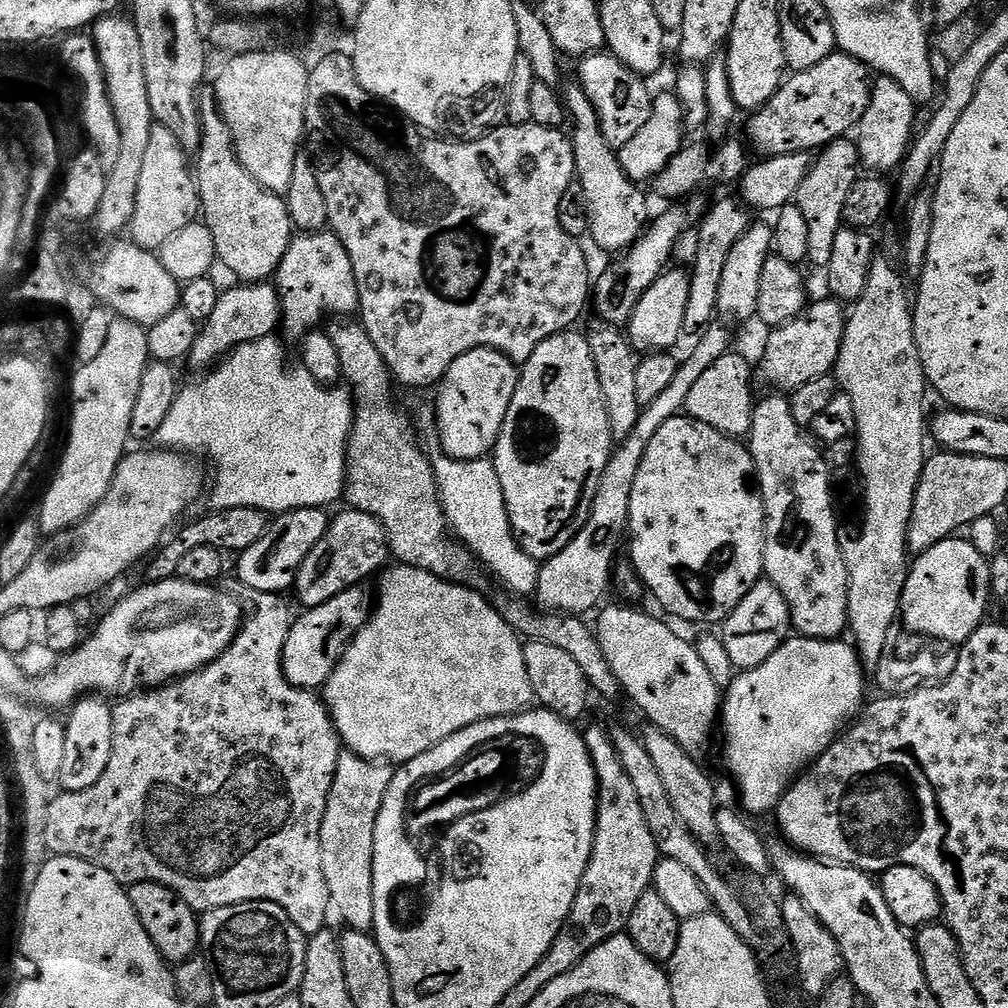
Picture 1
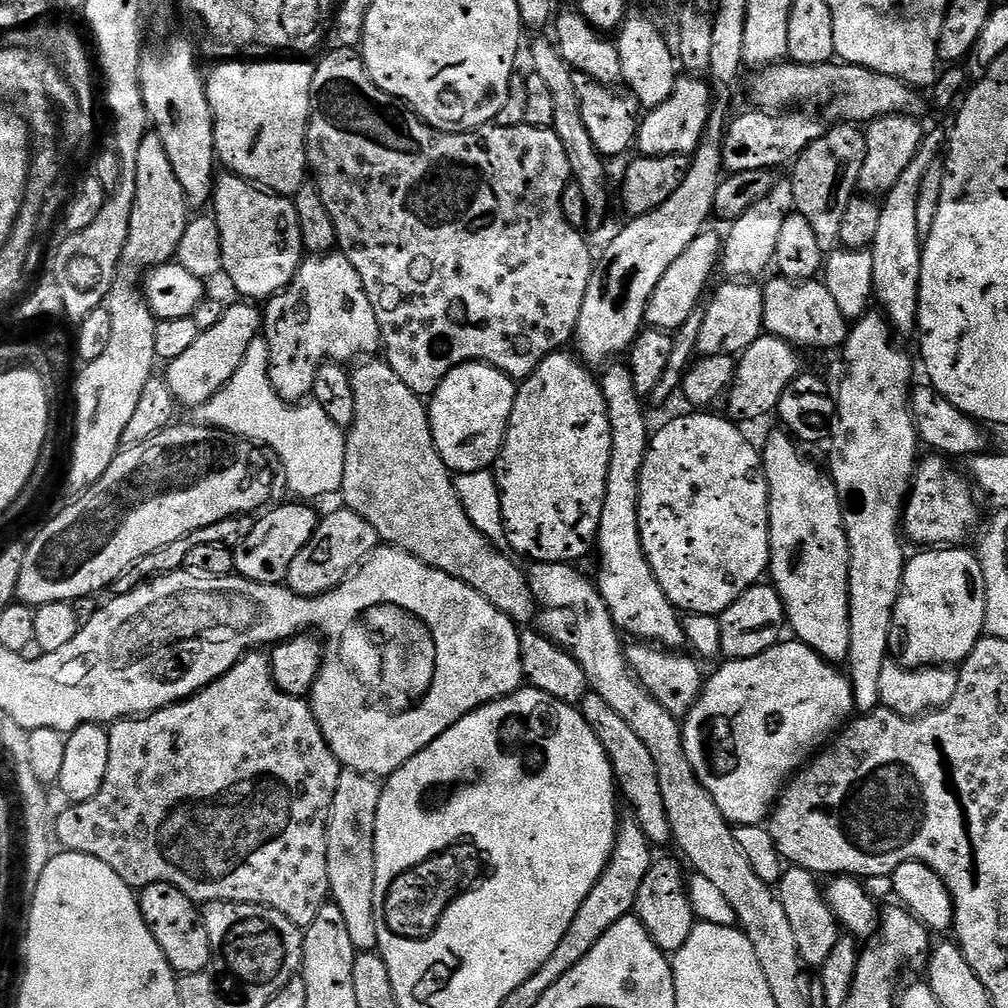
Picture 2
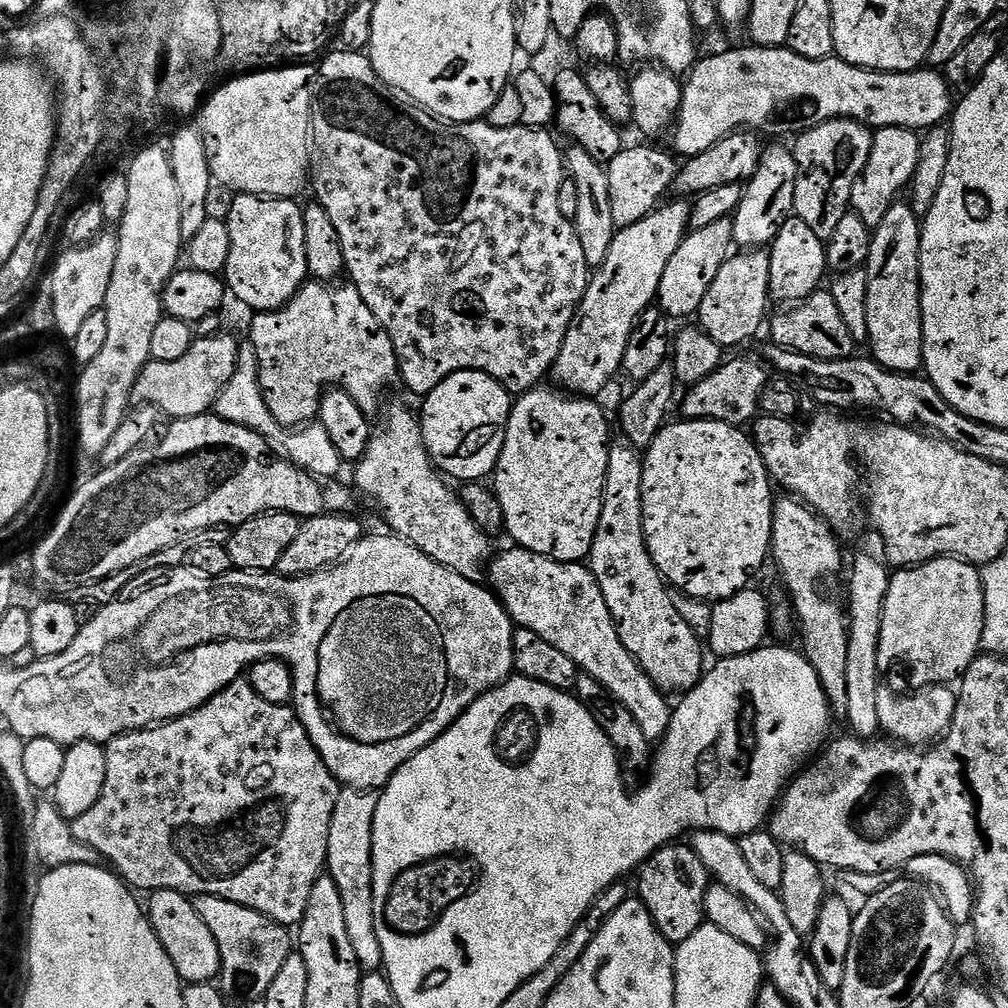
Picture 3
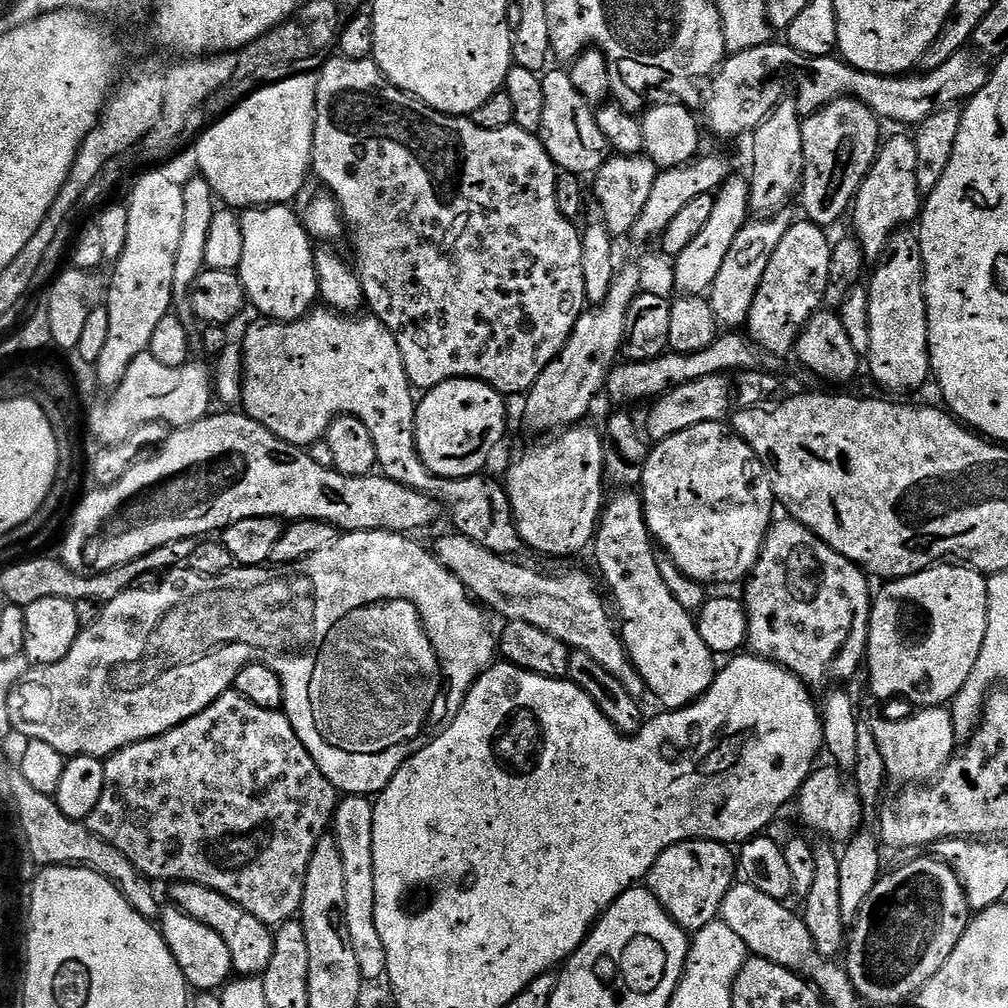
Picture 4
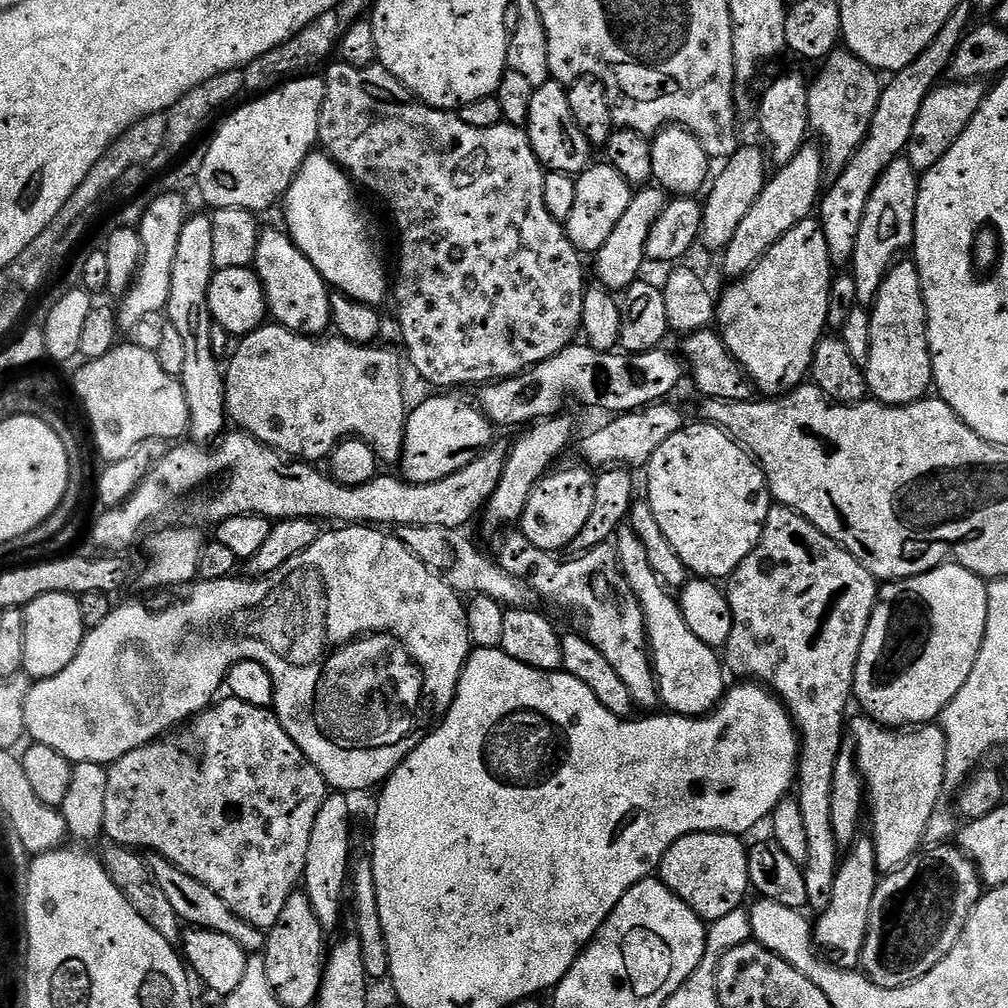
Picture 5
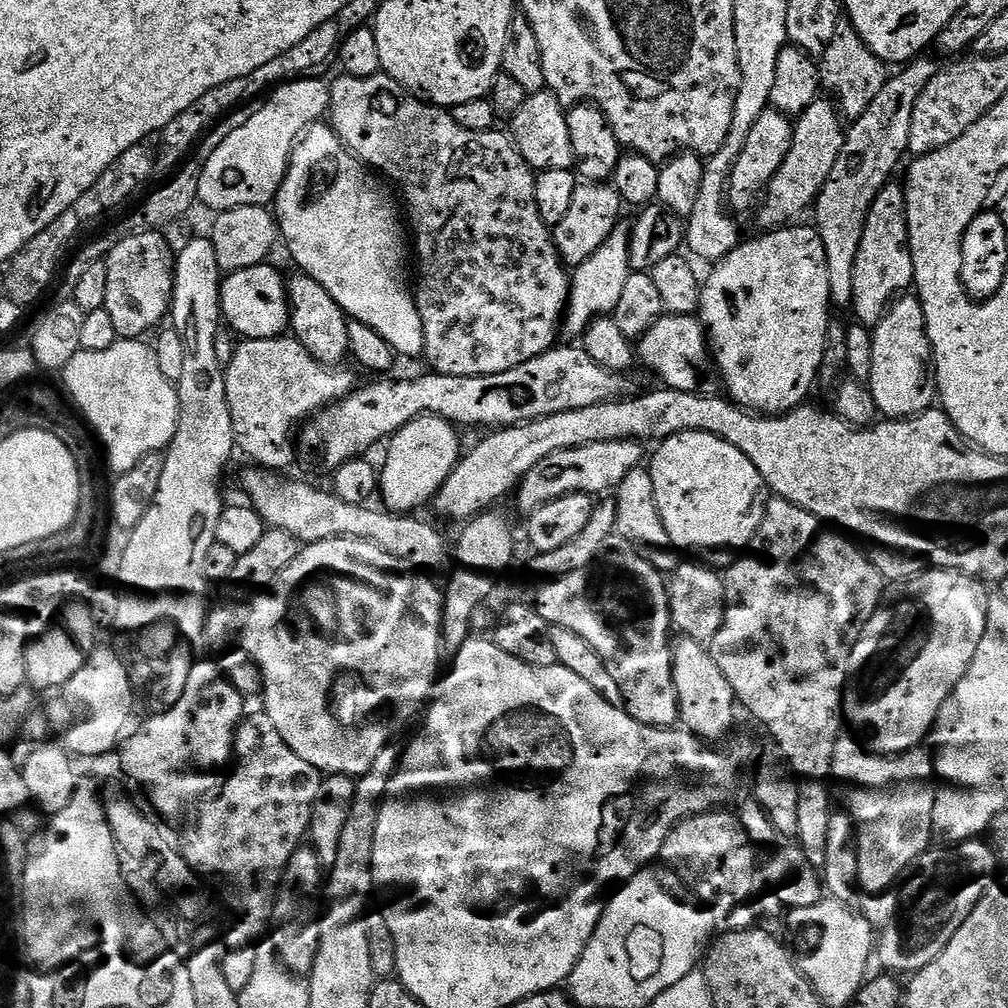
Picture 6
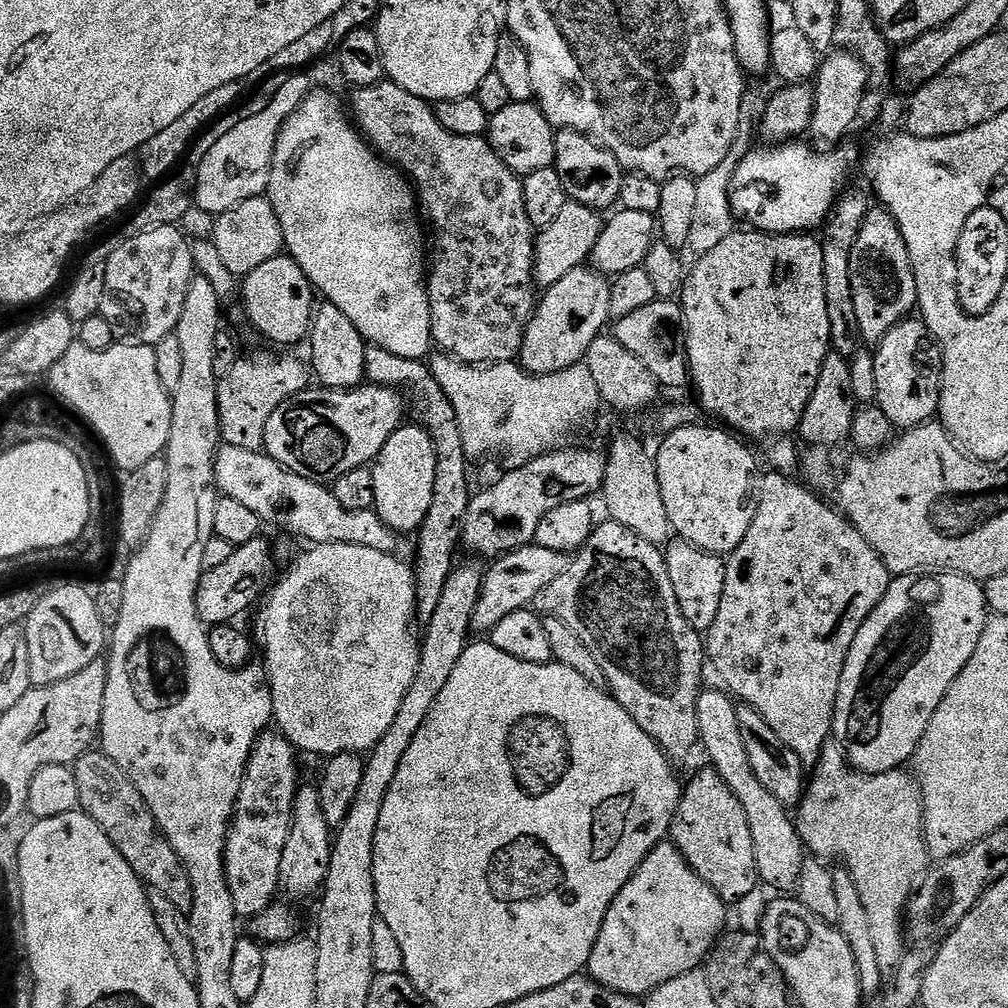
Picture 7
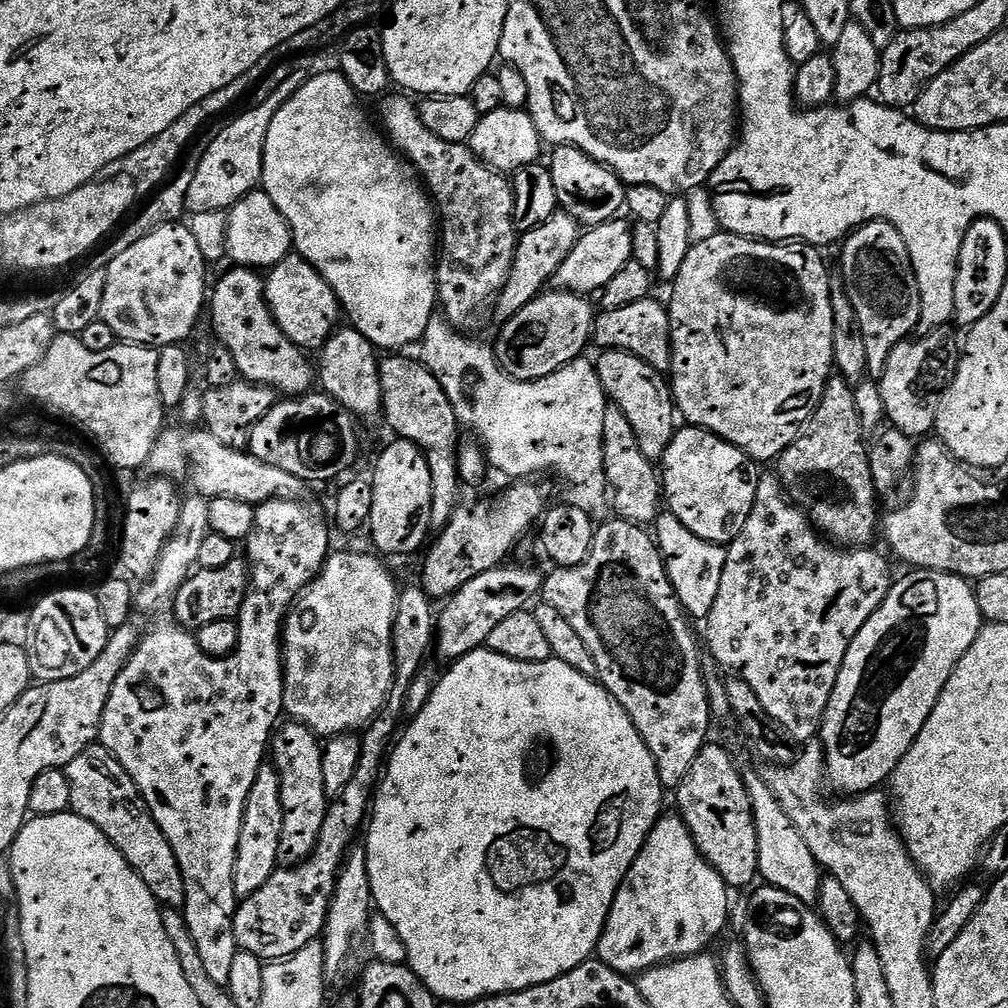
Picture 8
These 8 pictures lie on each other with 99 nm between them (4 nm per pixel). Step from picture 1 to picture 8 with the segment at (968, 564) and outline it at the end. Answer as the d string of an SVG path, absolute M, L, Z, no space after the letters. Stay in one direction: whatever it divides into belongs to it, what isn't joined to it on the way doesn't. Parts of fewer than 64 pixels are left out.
M912 570L909 573L909 576L904 576L901 580L899 577L893 583L892 589L888 591L882 602L882 606L878 606L878 610L874 610L874 614L868 619L866 626L862 626L862 630L858 630L854 642L850 642L850 650L846 650L846 658L842 662L838 682L834 682L834 690L830 694L830 702L826 706L824 721L820 724L818 739L823 744L826 754L827 783L830 788L836 791L836 794L843 794L845 797L859 796L862 792L879 789L880 783L883 780L885 783L891 777L898 762L902 762L906 750L910 750L910 746L914 746L914 738L918 738L922 726L926 726L926 718L930 718L930 710L934 710L946 682L950 682L950 674L954 674L954 666L958 666L962 654L966 654L966 650L970 650L970 646L974 646L974 638L978 638L982 627L982 617L978 610L975 587L965 577L956 576L953 572L930 572L927 570Z

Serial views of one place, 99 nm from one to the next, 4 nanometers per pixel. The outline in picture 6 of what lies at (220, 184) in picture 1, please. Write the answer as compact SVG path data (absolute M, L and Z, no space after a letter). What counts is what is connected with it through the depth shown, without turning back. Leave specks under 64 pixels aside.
M303 274L288 276L288 319L290 332L295 339L299 340L302 347L318 361L319 364L340 366L345 363L350 346L350 334L348 322L350 317L344 313L342 306L326 294L326 290L314 278Z

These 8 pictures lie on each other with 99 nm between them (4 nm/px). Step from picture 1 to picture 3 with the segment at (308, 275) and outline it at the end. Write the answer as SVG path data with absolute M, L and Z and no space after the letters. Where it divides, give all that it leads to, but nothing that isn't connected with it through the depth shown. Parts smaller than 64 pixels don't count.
M306 282L289 304L273 312L255 313L251 318L250 342L256 355L262 398L281 429L295 430L313 423L320 415L320 399L333 386L348 392L363 412L379 413L384 391L400 380L400 367L390 334L386 334L382 322L374 318L370 306L362 302L362 294L358 294L351 282Z

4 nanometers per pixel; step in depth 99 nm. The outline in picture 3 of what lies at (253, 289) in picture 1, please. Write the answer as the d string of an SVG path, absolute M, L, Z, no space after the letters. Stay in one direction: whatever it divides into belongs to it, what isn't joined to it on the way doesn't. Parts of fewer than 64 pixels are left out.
M224 335L193 339L190 350L184 357L178 358L178 362L149 362L142 374L138 374L131 403L136 406L153 404L165 417L177 420L205 415L215 405L230 378L234 378L236 368L240 365L241 341Z

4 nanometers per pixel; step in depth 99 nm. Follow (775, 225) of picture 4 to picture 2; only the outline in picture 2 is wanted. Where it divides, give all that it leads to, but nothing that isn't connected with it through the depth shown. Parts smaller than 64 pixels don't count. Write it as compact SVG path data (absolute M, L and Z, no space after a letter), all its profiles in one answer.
M724 282L704 308L702 334L696 343L697 353L706 356L739 357L764 332L764 290L756 282Z

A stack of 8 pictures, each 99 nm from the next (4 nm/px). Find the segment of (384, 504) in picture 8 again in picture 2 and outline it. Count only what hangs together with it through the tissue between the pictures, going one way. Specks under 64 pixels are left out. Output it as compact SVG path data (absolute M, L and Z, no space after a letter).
M463 364L446 374L430 397L428 417L436 449L449 472L471 474L495 465L514 410L517 387L517 381L488 364Z

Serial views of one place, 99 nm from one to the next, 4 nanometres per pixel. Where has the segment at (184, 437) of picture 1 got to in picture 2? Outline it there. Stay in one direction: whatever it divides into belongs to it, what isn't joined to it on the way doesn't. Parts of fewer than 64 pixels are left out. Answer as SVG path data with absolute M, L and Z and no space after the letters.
M263 338L250 342L250 350L246 350L246 358L242 358L242 366L238 366L234 378L200 405L198 415L199 423L221 428L231 436L263 446L269 453L272 451L284 467L284 480L296 495L293 497L312 502L315 496L339 493L345 429L330 422L322 406L314 402L289 402L276 393L270 382L268 347Z

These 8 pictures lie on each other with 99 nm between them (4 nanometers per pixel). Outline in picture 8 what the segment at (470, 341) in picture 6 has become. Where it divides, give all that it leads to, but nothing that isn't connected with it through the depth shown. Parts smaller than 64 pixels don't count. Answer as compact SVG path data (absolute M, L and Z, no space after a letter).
M392 95L379 101L379 123L396 151L416 169L434 201L442 237L436 262L438 304L444 317L468 334L476 319L495 305L506 278L510 278L518 239L513 185L507 175L483 164L467 144L446 142L438 134L430 134L422 123L419 107L411 104L407 95Z

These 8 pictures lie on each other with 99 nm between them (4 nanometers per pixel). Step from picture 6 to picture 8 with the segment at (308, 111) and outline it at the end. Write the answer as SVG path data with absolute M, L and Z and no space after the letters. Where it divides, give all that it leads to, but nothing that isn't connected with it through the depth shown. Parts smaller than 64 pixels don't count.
M298 72L286 79L274 94L265 101L257 103L249 112L232 120L204 148L204 156L200 160L194 182L186 196L185 206L189 213L223 212L238 203L242 197L257 191L264 175L264 147L266 146L266 130L270 130L270 122L274 122L274 114L296 91L308 81L309 73Z

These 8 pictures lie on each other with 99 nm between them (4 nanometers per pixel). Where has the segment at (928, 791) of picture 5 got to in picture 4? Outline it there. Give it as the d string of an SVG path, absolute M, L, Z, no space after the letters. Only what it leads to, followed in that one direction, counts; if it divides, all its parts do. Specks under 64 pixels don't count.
M947 707L920 708L913 712L916 713L905 720L873 719L871 725L878 750L882 752L882 762L888 771L888 780L897 780L901 786L927 786L956 755L958 737L952 713Z

